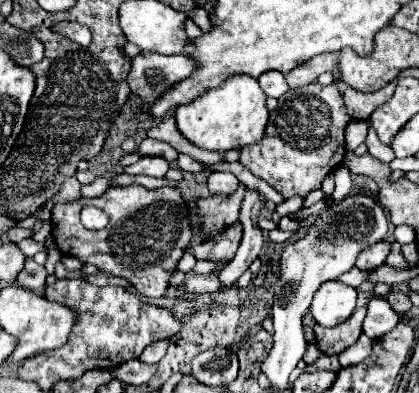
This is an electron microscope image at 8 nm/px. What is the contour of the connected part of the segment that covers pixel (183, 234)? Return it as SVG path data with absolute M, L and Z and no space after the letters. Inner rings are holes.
M130 184L122 188L108 188L102 196L98 198L78 198L74 202L58 202L52 208L52 236L54 240L58 238L58 250L64 256L76 256L86 264L94 264L98 270L110 274L110 276L122 276L126 278L142 296L148 298L158 298L164 294L168 286L170 274L176 270L178 258L184 254L188 240L192 236L190 230L190 218L188 218L188 206L182 200L182 194L176 188L156 188L148 190L140 184ZM84 204L94 204L100 210L104 210L110 218L108 226L104 230L88 230L80 222L80 210Z

